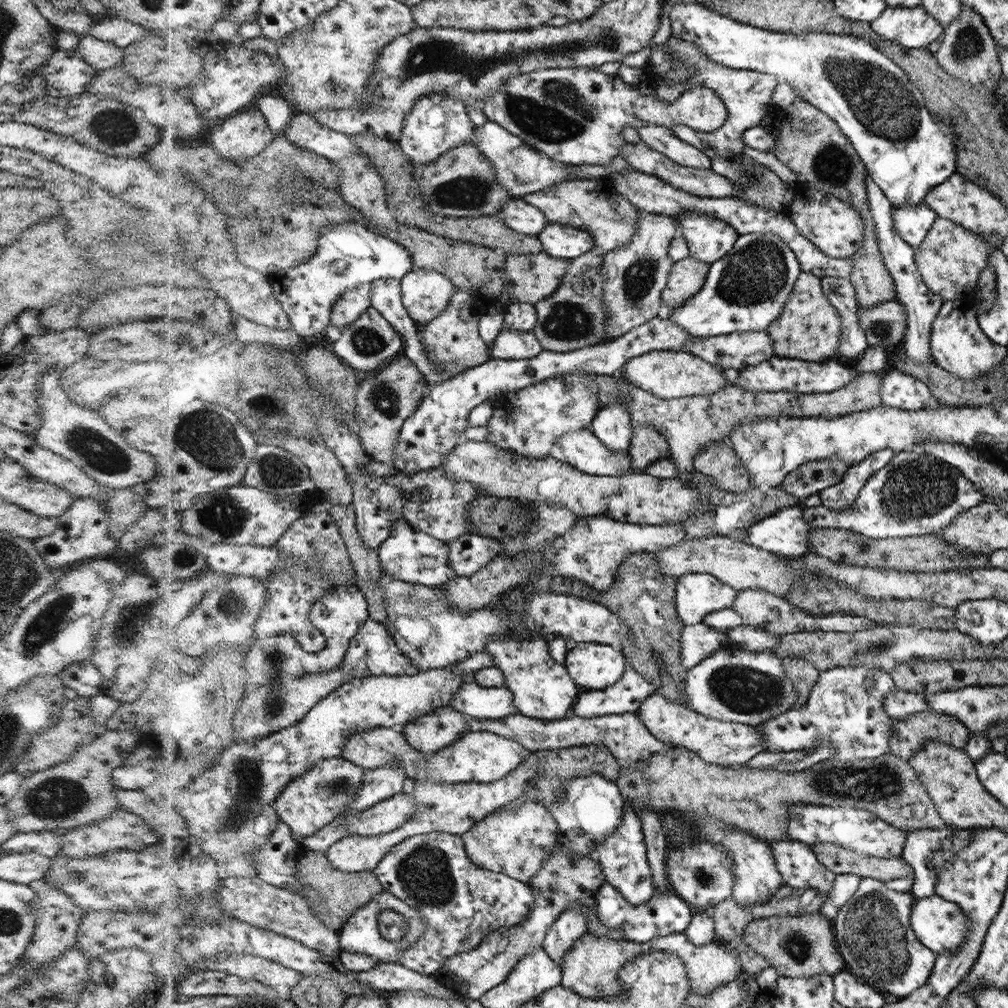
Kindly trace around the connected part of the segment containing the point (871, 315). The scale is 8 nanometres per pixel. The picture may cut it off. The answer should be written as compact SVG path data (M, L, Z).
M897 300L860 307L859 323L872 346L900 347L907 332L907 311Z

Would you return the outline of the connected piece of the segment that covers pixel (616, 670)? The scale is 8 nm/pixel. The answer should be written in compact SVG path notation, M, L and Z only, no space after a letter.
M576 643L566 654L563 666L574 681L588 691L614 685L627 669L622 652L600 643Z

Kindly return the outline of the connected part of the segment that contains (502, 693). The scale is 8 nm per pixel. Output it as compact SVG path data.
M473 681L463 684L448 706L471 718L504 718L519 712L508 688L484 688Z

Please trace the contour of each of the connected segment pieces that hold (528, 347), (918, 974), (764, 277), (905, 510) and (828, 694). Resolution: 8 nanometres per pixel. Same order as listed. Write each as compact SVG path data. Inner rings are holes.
M502 329L490 344L491 359L527 359L538 354L542 345L532 331Z
M861 877L857 891L839 908L833 918L836 938L848 963L848 972L862 982L873 986L879 993L892 994L898 999L910 997L922 988L934 972L937 953L924 946L911 927L911 910L916 898L910 892L900 892L887 887L880 879Z
M757 231L740 235L731 252L711 264L707 282L699 293L682 306L665 309L661 315L693 337L766 331L782 314L802 272L794 250L778 234Z
M913 450L912 452L902 451L895 453L892 460L880 469L868 480L859 493L855 504L846 510L830 510L826 506L802 507L806 522L811 529L836 528L851 531L872 539L898 539L905 537L920 537L923 535L938 534L944 528L959 518L960 514L967 513L968 509L974 508L981 502L995 502L992 498L987 498L975 483L962 473L959 467L952 466L933 457L926 452Z
M840 666L828 671L820 671L806 705L789 709L764 722L765 750L773 753L813 750L819 748L825 740L829 740L831 746L837 748L834 757L842 762L883 757L890 752L891 728L894 724L894 719L886 711L886 698L894 688L896 688L894 679L880 669L866 666Z

